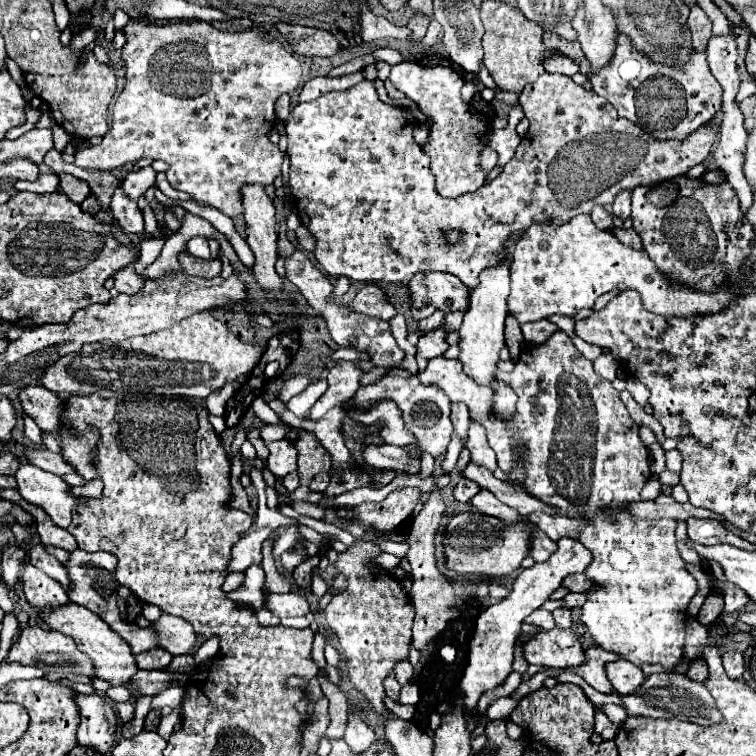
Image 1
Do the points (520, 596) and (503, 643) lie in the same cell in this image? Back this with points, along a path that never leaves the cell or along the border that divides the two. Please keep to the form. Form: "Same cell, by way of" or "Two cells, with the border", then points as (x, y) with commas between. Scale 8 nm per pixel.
Same cell, by way of (508, 620)

